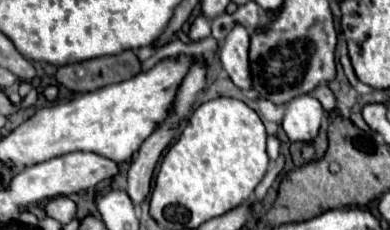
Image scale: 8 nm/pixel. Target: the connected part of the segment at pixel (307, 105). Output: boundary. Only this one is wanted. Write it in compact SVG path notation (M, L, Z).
M313 96L293 98L283 116L283 130L291 142L311 142L317 138L325 110Z

